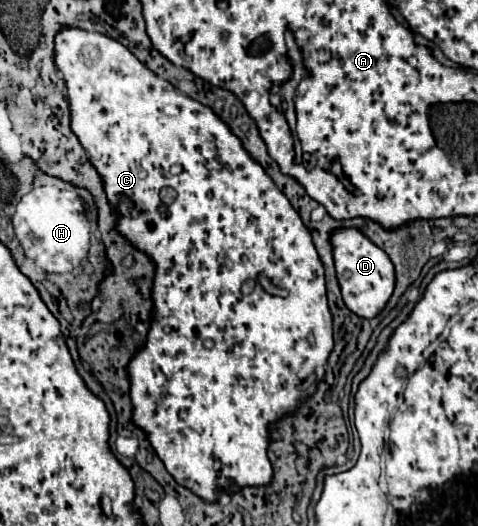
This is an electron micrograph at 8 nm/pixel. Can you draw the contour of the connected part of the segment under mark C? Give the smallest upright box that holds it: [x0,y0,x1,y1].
[56,29,334,501]

